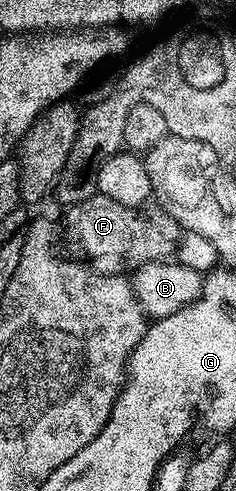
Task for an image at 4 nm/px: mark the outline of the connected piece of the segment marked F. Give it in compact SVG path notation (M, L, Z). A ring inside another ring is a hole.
M97 194L86 198L86 202L71 205L65 212L68 213L64 216L63 251L73 261L83 262L95 272L103 272L105 276L132 274L137 268L146 266L150 262L168 260L175 257L176 248L180 245L182 229L178 226L178 222L174 222L174 218L170 218L170 214L166 214L158 206L131 208Z

